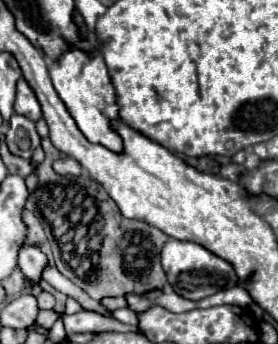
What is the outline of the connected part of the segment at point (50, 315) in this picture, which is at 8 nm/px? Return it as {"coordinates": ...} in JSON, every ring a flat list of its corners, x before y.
{"coordinates":[[42,310,42,312,38,314,36,322,38,322,40,326,44,326,44,328,52,328,52,324,54,324,58,318,62,318,60,312,56,312,56,310]]}

